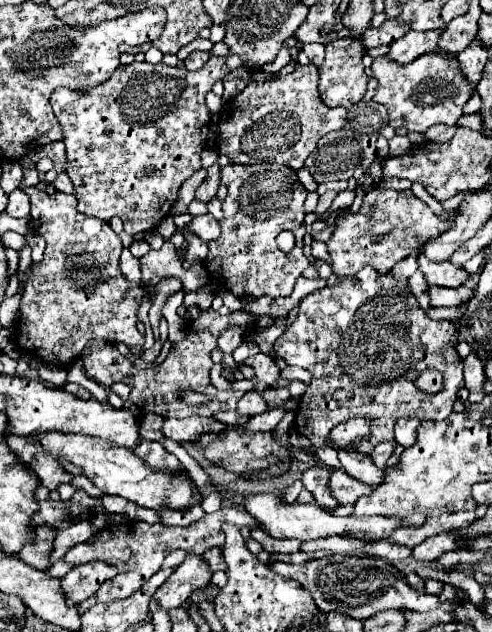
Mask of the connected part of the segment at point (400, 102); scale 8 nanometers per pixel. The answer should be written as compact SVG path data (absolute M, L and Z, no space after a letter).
M436 52L424 54L404 68L400 68L400 64L392 64L388 56L380 56L372 62L372 70L378 80L374 102L388 108L392 128L404 126L412 132L424 134L434 124L454 126L456 120L462 116L464 104L474 92L464 76L460 76L458 60L446 58Z

